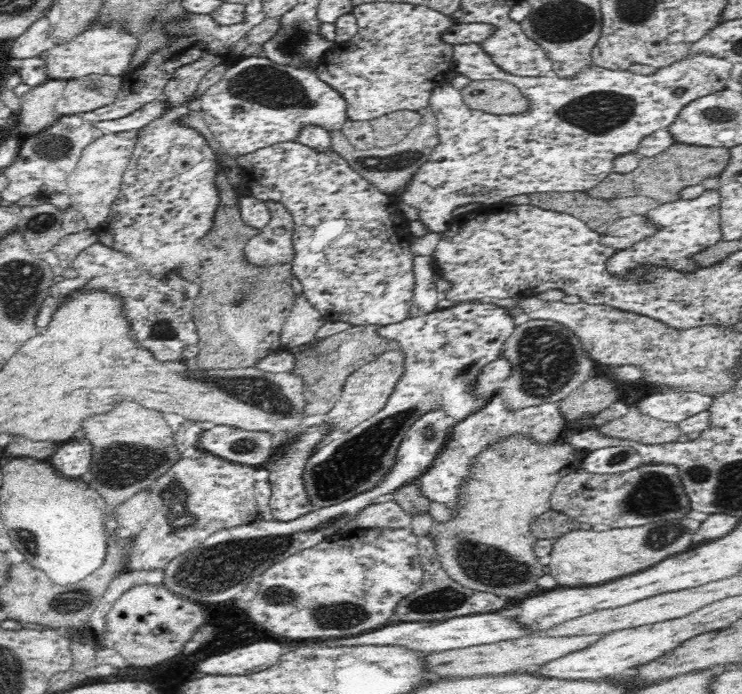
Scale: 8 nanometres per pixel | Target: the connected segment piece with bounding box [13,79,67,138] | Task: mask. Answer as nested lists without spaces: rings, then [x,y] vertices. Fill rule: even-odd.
[[[49,79],[20,97],[21,110],[13,120],[24,124],[26,128],[25,136],[21,137],[36,136],[57,121],[60,116],[55,106],[62,98],[66,82],[67,80],[64,79]]]

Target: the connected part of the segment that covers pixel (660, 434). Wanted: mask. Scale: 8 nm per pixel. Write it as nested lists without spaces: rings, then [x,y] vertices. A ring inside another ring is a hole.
[[[630,406],[624,416],[610,420],[600,429],[593,429],[602,435],[606,435],[606,438],[615,443],[664,444],[684,438],[684,434],[677,423],[642,414],[636,409],[636,406]]]

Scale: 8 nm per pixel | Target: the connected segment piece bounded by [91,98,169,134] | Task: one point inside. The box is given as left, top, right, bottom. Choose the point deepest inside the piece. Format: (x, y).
(141, 117)

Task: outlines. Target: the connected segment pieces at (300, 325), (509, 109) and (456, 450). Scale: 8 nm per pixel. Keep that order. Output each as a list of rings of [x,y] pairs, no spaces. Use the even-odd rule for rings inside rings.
[[[304,295],[293,296],[292,306],[279,338],[281,349],[288,351],[312,342],[314,334],[326,322],[322,314],[310,305]]]
[[[500,79],[470,80],[460,90],[472,110],[490,114],[515,114],[528,110],[527,97],[516,85]]]
[[[497,392],[489,398],[489,402],[484,408],[470,414],[468,418],[464,418],[462,422],[458,422],[452,428],[444,448],[434,458],[432,466],[415,481],[416,485],[420,485],[420,491],[424,493],[424,497],[430,499],[430,502],[456,504],[458,496],[460,496],[460,486],[462,486],[460,482],[464,482],[464,478],[470,474],[470,466],[472,466],[474,458],[480,452],[484,452],[488,444],[496,444],[496,442],[514,435],[527,435],[541,444],[554,444],[556,440],[560,439],[566,428],[562,411],[559,409],[559,402],[544,402],[538,406],[508,410]]]

